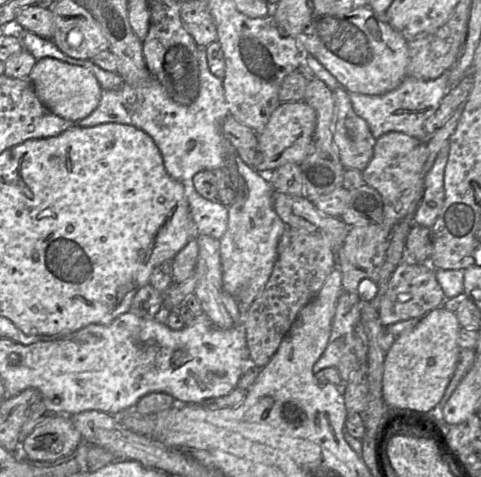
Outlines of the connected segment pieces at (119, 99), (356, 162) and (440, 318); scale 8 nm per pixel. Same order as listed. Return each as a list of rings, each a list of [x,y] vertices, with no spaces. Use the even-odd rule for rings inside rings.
[[[198,46],[199,62],[199,92],[193,103],[188,106],[176,103],[167,93],[165,88],[154,78],[150,77],[138,85],[123,83],[115,90],[102,89],[101,98],[97,108],[86,118],[79,120],[75,125],[81,128],[94,127],[105,123],[117,123],[133,126],[148,134],[157,145],[167,173],[180,182],[189,205],[196,235],[204,234],[220,240],[225,234],[228,225],[228,207],[217,201],[202,197],[194,188],[193,177],[202,170],[221,169],[228,177],[234,192],[241,203],[250,199],[249,209],[253,215],[268,217],[264,221],[270,226],[265,226],[266,235],[263,236],[263,248],[256,249],[256,258],[261,258],[258,269],[252,269],[252,280],[247,290],[238,301],[241,310],[248,310],[273,271],[277,260],[278,242],[287,226],[279,217],[273,206],[272,184],[267,181],[256,169],[247,165],[238,155],[223,132],[223,123],[230,115],[225,99],[222,79],[214,76],[209,69],[206,47]]]
[[[341,87],[332,90],[332,95],[336,114],[333,140],[340,160],[345,168],[363,171],[373,157],[376,139],[373,137],[367,122],[354,112],[348,92]]]
[[[441,306],[425,314],[411,330],[396,337],[392,347],[385,353],[383,366],[382,394],[389,408],[415,409],[427,413],[439,403],[459,359],[461,348],[457,340],[460,328],[455,312]]]

